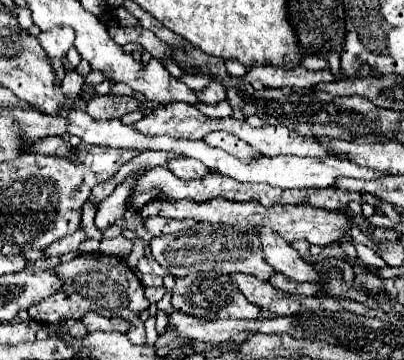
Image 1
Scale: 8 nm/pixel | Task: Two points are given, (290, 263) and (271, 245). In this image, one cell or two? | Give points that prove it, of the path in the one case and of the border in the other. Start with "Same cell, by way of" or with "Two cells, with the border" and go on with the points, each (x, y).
Same cell, by way of (279, 253)

